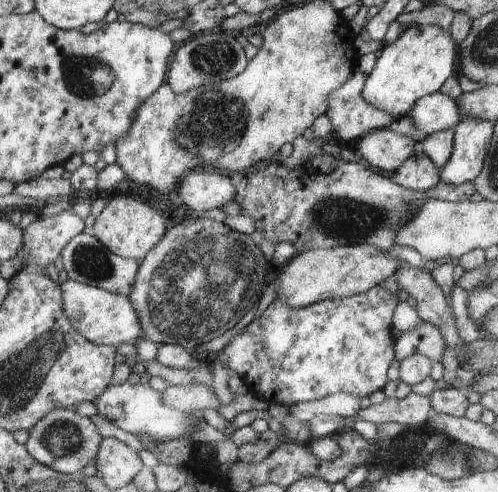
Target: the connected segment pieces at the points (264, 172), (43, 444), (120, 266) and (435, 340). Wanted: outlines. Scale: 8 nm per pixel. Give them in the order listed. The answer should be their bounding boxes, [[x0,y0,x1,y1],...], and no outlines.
[[235,160,475,254],[23,409,100,474],[61,232,139,296],[394,321,445,361]]

